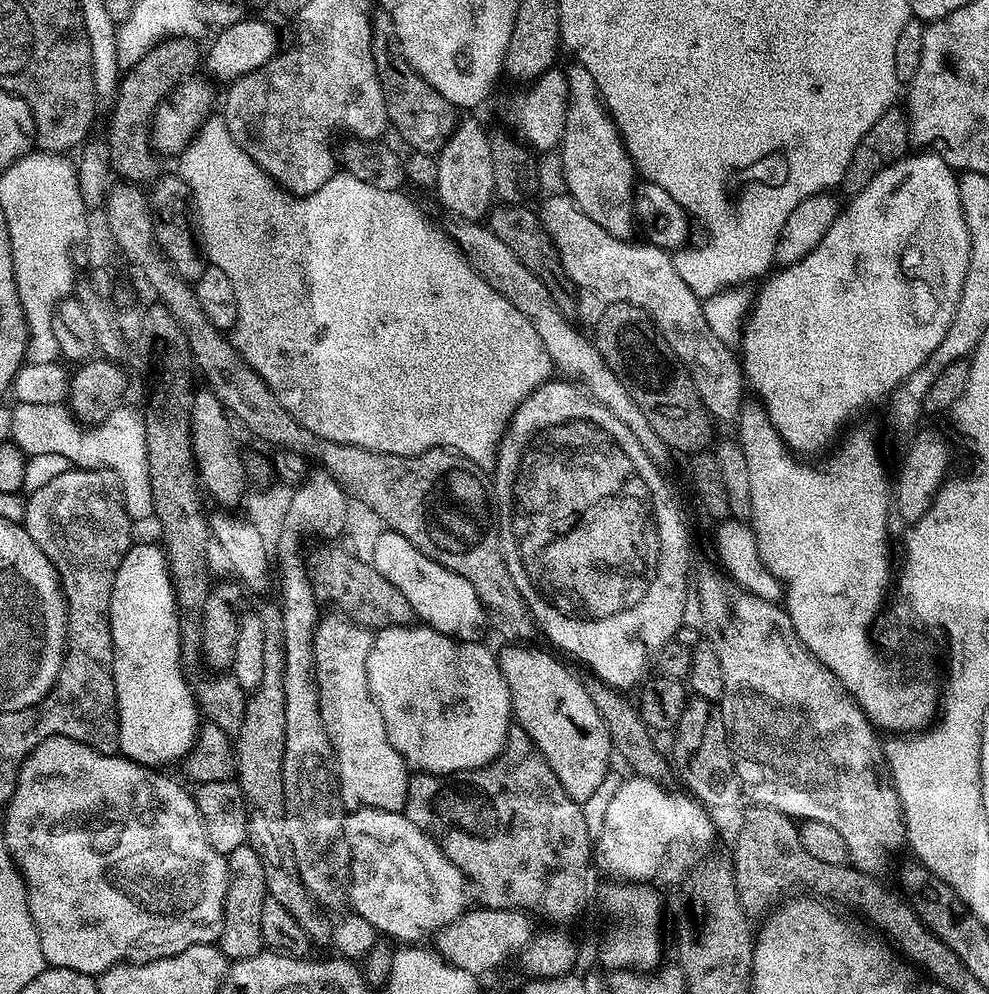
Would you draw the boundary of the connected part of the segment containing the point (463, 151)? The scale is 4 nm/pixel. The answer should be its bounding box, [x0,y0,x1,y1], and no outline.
[434,119,498,218]

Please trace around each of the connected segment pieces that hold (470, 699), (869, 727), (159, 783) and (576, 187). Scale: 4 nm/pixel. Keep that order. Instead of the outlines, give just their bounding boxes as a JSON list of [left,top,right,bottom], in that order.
[[366,626,514,776],[694,572,905,874],[2,736,228,977],[564,62,634,237]]

